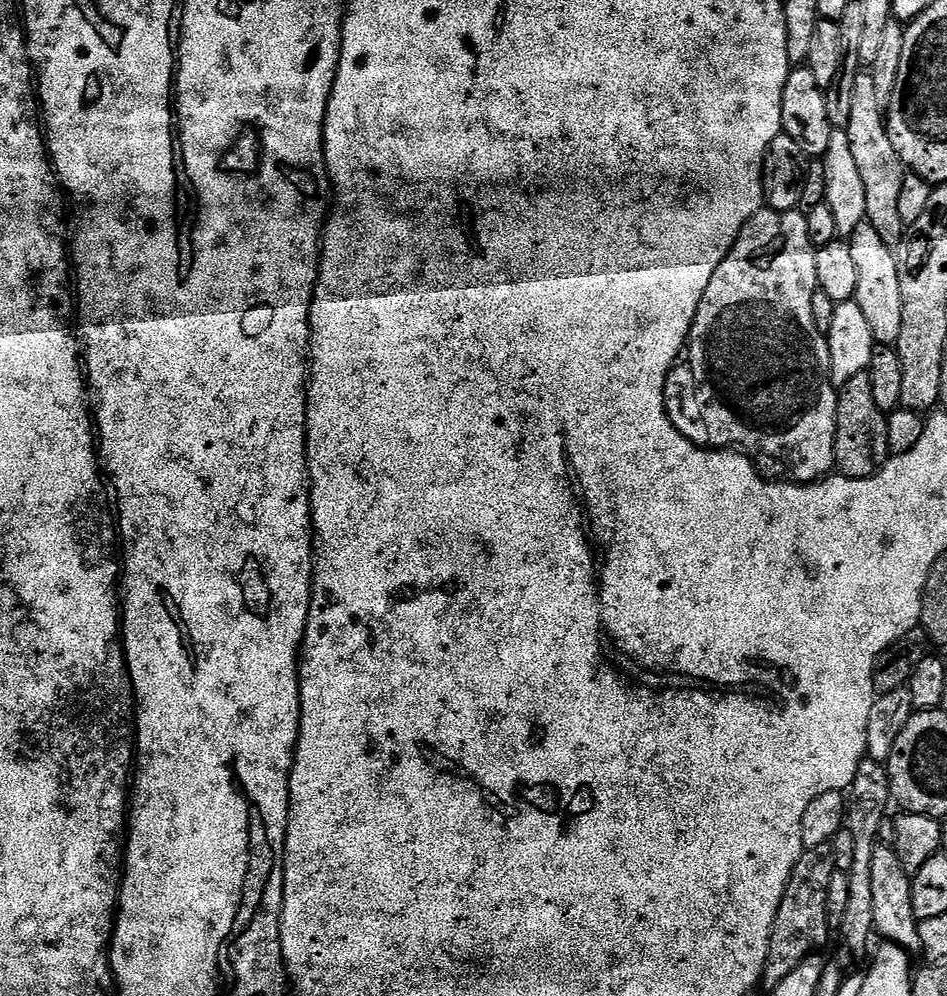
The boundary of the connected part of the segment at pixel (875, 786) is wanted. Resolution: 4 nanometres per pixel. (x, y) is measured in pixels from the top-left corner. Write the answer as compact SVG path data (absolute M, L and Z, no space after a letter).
M866 758L858 766L858 774L854 774L854 782L850 782L846 790L846 827L854 837L854 863L847 872L850 899L846 905L846 918L842 918L838 936L844 939L845 946L856 956L867 957L874 940L874 897L870 891L870 857L881 839L880 827L884 824L884 811L887 810L888 804L890 805L890 797L884 793L887 784L887 767L881 761Z

